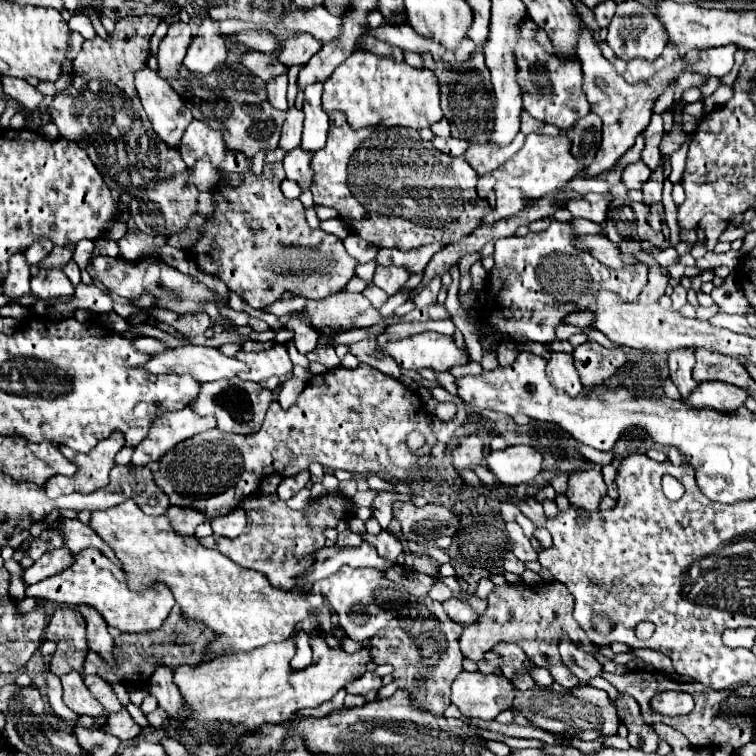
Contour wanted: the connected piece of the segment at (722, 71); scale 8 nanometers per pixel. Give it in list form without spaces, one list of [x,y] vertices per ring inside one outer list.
[[[720,46],[720,48],[702,50],[700,62],[694,68],[700,74],[726,76],[734,66],[734,52],[736,52],[736,46]]]

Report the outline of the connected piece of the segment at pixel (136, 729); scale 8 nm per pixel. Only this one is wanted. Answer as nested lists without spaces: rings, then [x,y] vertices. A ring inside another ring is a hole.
[[[122,708],[116,714],[108,714],[104,730],[108,734],[112,734],[112,736],[118,736],[120,740],[132,740],[132,738],[136,738],[140,734],[140,726],[130,718],[126,708]]]

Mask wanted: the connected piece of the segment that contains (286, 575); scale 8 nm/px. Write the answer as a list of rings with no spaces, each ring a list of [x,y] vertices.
[[[259,488],[245,498],[240,507],[248,514],[248,524],[238,538],[228,540],[224,536],[212,534],[208,538],[198,538],[198,542],[222,552],[226,558],[242,568],[262,572],[274,588],[284,590],[292,590],[296,586],[296,576],[304,572],[310,560],[308,554],[324,546],[326,538],[322,536],[322,530],[328,526],[336,526],[340,520],[346,518],[346,496],[340,492],[322,496],[318,500],[318,514],[292,510],[276,496],[263,495]]]

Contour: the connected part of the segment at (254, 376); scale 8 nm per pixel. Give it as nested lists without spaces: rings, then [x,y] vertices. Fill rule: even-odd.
[[[276,344],[270,350],[262,350],[262,352],[239,351],[235,357],[248,366],[248,372],[244,372],[246,376],[239,376],[242,380],[262,382],[270,376],[286,378],[292,372],[292,362],[288,358],[284,344]]]

